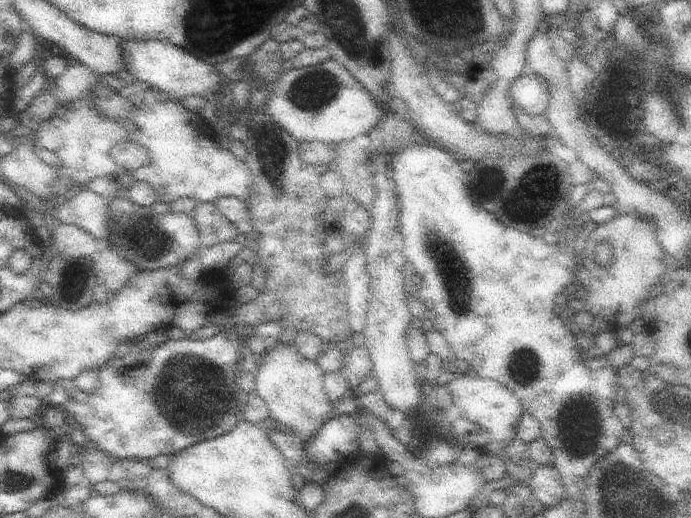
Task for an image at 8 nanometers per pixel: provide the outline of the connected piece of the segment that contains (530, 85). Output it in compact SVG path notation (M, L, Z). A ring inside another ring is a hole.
M525 72L511 86L513 106L525 110L531 116L541 116L547 110L547 96L547 86L541 86L539 76L533 72Z

